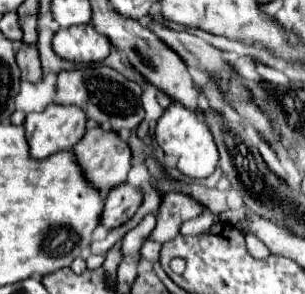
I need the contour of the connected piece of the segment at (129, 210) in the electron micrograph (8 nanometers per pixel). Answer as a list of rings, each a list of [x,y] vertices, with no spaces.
[[[121,183],[113,187],[105,199],[101,223],[109,229],[123,225],[127,219],[133,217],[141,201],[143,201],[143,191],[139,187],[133,187],[129,183]]]

